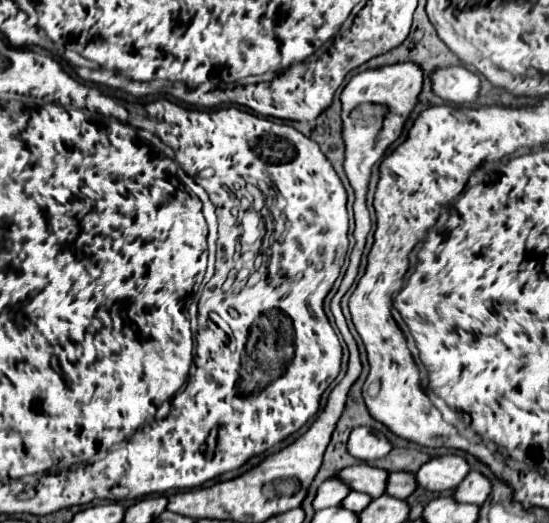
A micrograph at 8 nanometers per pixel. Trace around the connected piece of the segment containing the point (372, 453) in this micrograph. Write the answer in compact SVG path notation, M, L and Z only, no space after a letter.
M360 426L350 432L348 450L360 460L378 460L392 450L392 444L382 432L374 432L370 428Z

